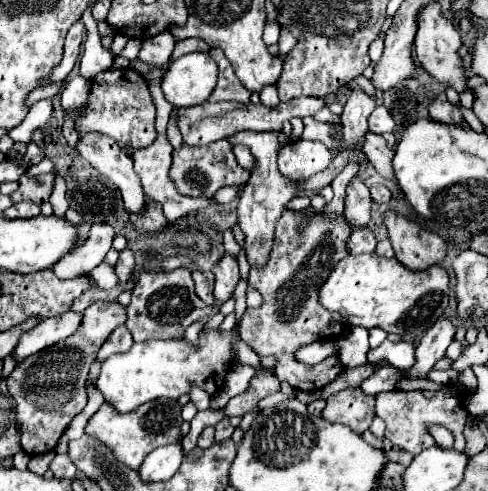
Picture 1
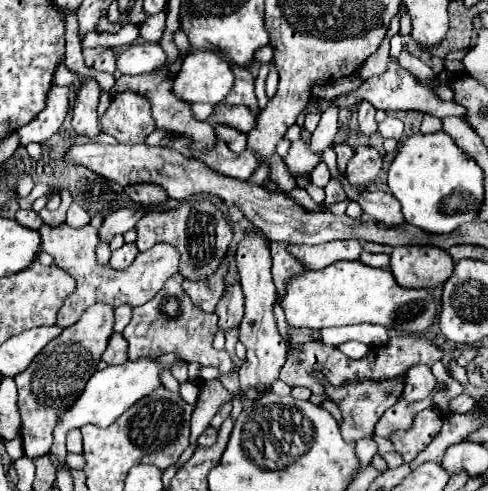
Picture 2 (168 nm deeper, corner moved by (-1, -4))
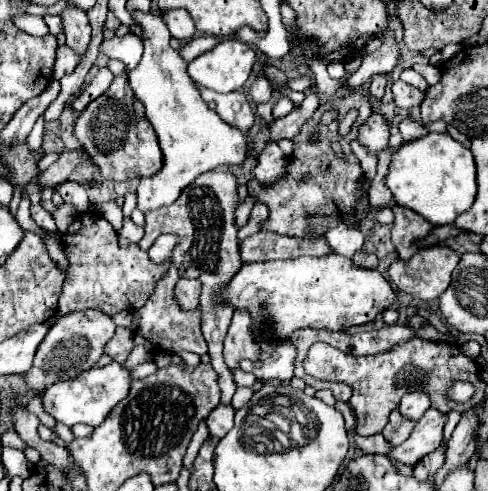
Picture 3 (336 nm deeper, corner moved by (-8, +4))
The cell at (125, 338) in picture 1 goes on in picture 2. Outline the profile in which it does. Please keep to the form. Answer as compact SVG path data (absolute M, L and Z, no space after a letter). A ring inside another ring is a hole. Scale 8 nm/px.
M113 334L111 338L109 338L109 346L107 346L107 350L103 352L103 356L101 356L107 364L123 364L123 362L127 362L127 344L125 344L125 338L123 338L123 334Z

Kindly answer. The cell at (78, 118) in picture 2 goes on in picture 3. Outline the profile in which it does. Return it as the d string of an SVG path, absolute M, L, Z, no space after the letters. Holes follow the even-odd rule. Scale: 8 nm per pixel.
M64 8L60 18L62 18L66 44L76 54L84 56L86 46L90 42L90 22L88 22L88 16L86 16L86 10L80 12L80 8Z

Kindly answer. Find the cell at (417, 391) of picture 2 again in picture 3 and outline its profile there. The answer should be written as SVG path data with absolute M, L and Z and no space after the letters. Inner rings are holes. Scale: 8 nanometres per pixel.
M410 392L400 400L400 414L408 420L420 420L420 416L430 408L430 400L424 392Z

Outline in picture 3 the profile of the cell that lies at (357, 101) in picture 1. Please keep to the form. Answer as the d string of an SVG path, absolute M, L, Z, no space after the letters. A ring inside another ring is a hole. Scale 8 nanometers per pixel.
M353 140L350 145L352 152L356 158L358 158L360 166L364 172L364 177L372 180L377 171L377 157L371 155L358 140Z

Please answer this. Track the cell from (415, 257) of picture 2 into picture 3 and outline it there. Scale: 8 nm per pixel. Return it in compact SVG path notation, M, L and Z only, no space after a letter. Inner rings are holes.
M430 246L418 250L410 262L396 260L388 274L398 290L420 300L436 300L448 288L458 260L448 246Z

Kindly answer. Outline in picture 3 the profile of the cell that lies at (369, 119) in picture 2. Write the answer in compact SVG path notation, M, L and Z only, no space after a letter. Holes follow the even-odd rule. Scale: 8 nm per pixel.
M376 74L372 78L372 84L370 84L370 94L376 96L376 98L382 98L384 96L384 88L386 88L386 74Z

